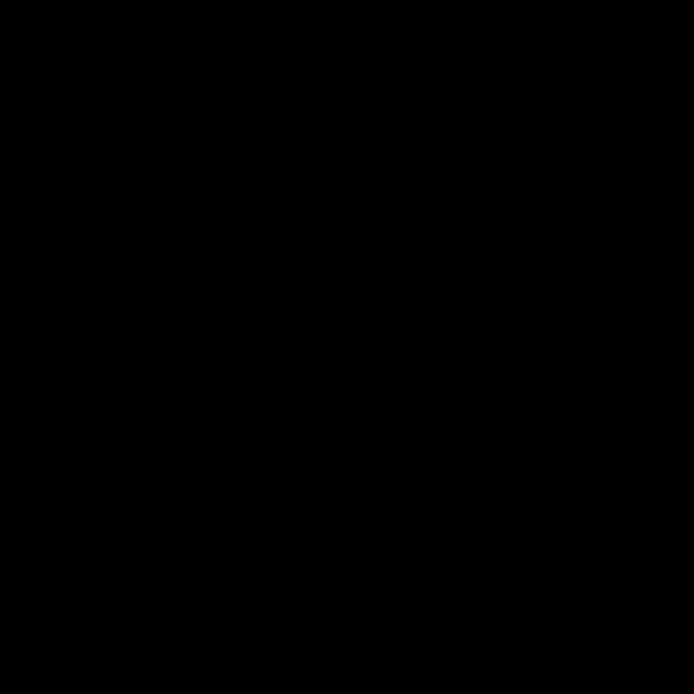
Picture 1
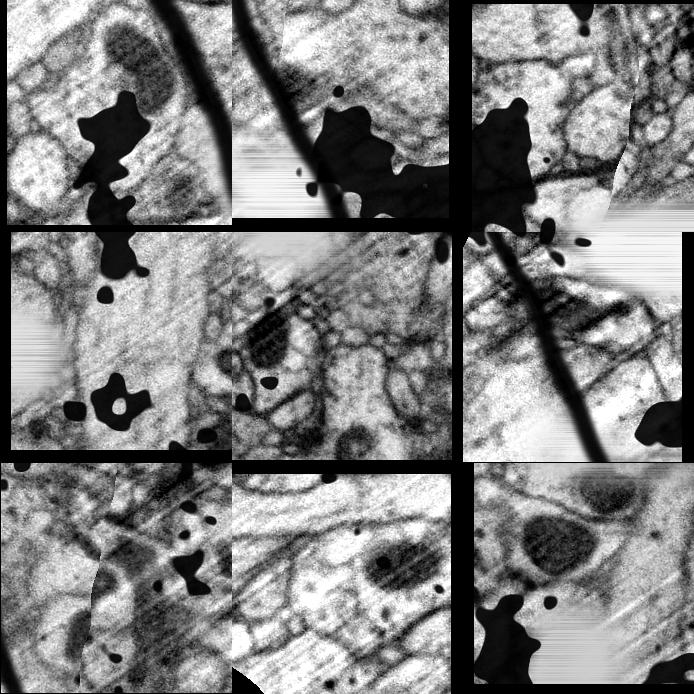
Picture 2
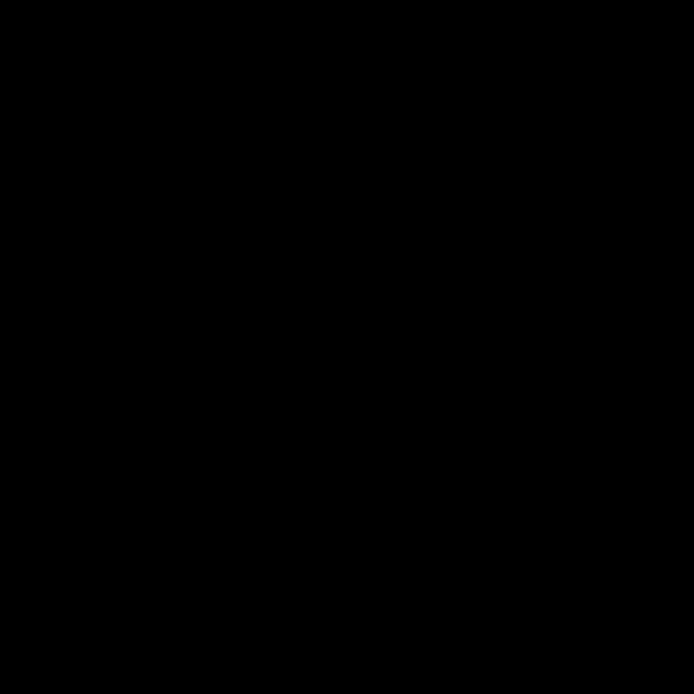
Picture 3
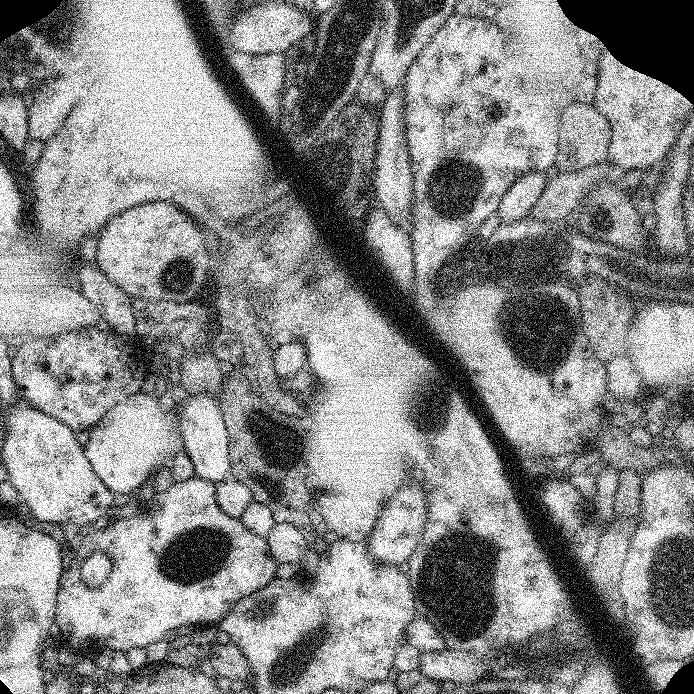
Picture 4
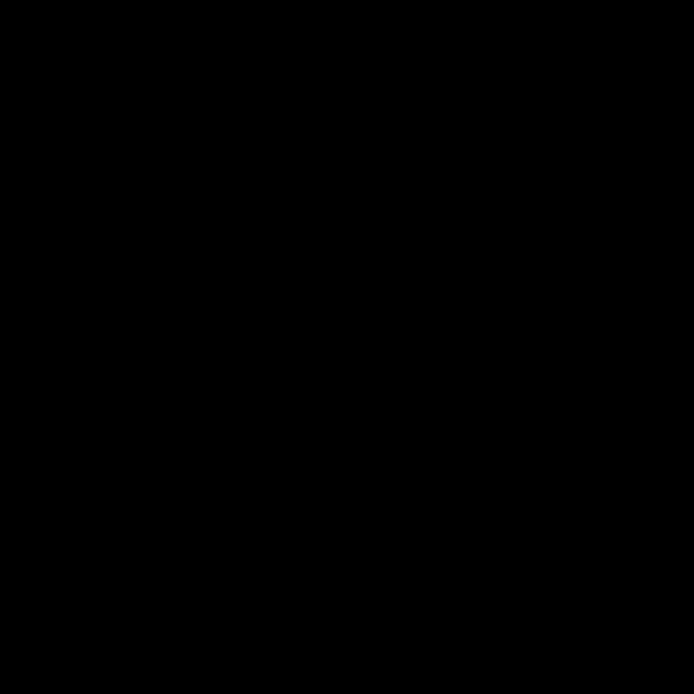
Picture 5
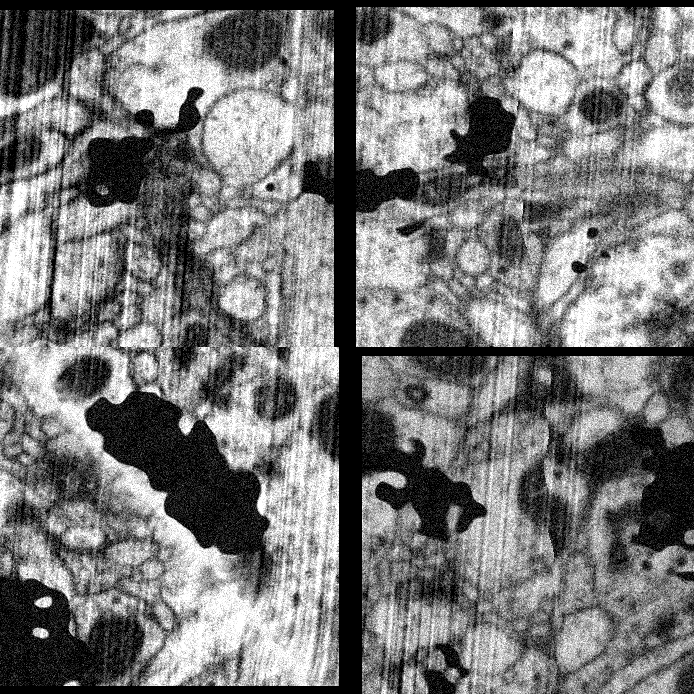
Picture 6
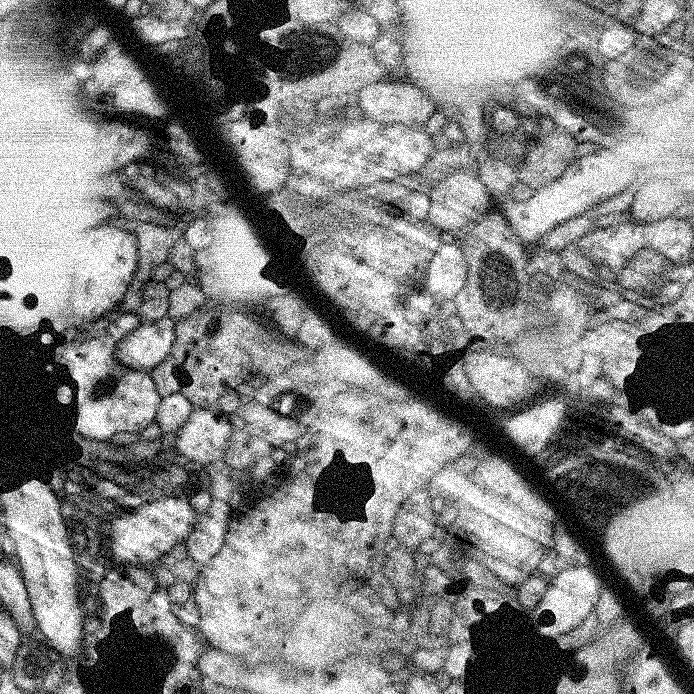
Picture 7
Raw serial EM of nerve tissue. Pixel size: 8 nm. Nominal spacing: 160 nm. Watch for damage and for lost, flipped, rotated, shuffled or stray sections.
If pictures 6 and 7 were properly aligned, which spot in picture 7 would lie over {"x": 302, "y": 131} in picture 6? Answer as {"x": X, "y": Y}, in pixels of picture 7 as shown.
{"x": 278, "y": 159}

